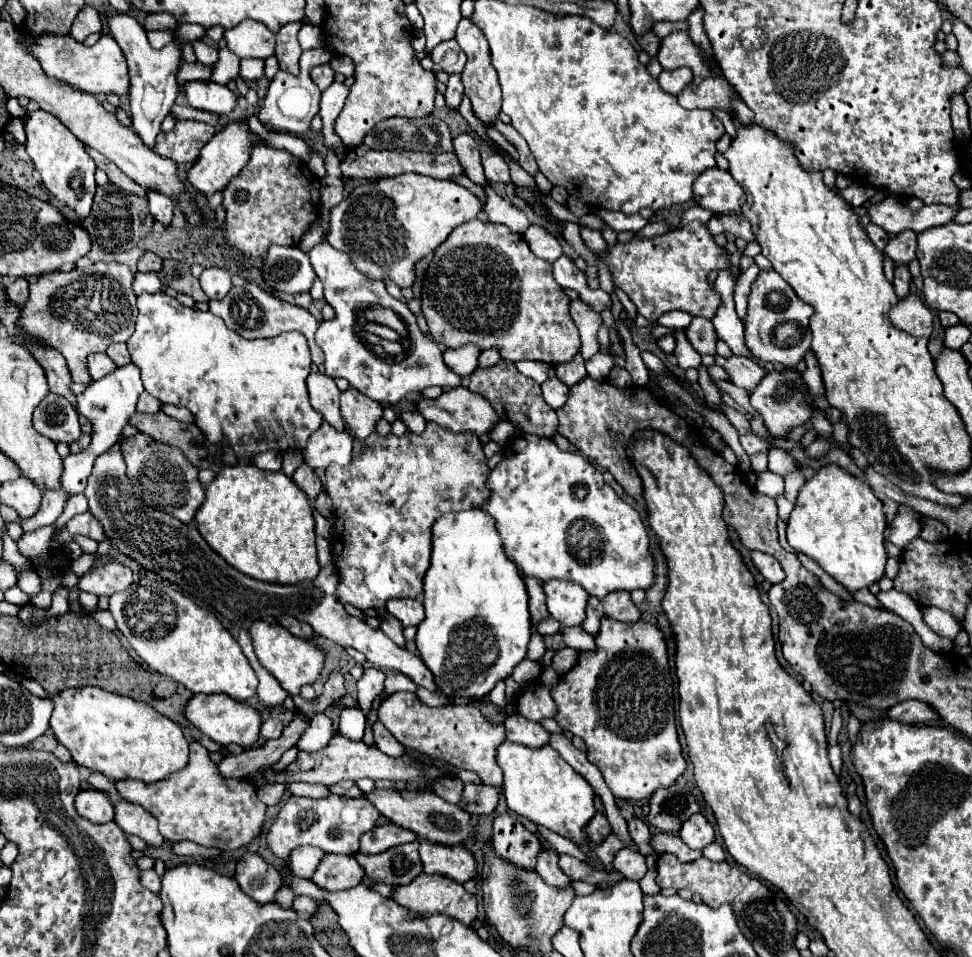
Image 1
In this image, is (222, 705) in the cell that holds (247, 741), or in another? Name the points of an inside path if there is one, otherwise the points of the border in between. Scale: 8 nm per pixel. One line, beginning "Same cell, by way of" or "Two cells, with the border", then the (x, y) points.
Same cell, by way of (254, 724)

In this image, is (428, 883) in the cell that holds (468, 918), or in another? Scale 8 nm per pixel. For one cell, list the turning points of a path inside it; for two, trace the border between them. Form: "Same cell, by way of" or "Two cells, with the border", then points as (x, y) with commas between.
Same cell, by way of (454, 902)

